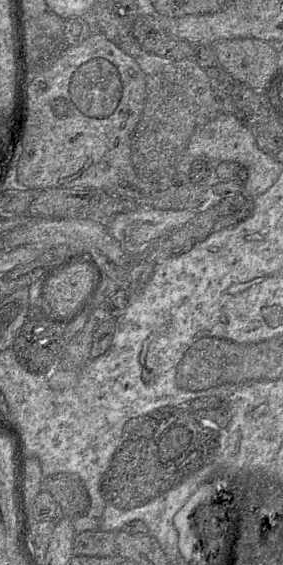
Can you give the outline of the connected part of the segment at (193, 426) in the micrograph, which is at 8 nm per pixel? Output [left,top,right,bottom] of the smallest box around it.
[101,403,229,509]

